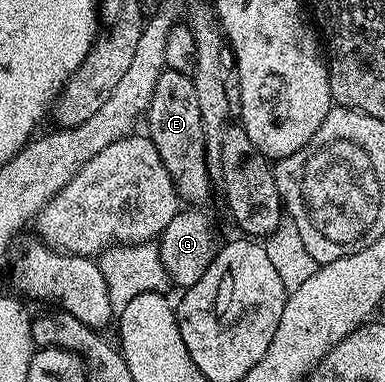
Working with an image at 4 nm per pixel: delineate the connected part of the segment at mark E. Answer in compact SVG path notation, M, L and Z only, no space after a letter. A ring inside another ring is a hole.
M166 69L156 81L156 89L150 98L150 107L144 116L144 123L150 126L148 137L164 161L164 169L178 190L179 200L190 205L202 205L210 195L210 171L206 162L206 142L200 117L200 105L196 101L194 80L185 70Z

